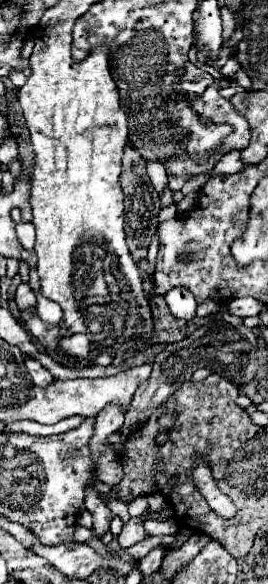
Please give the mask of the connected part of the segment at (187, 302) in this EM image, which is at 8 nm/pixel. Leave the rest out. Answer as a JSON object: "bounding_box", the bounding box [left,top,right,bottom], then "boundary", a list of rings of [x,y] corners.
{"bounding_box":[165,287,197,321],"boundary":[[[175,287],[165,295],[165,303],[171,311],[173,317],[177,319],[187,319],[191,321],[195,317],[195,309],[197,309],[197,301],[193,299],[193,293],[183,289],[183,287]]]}

